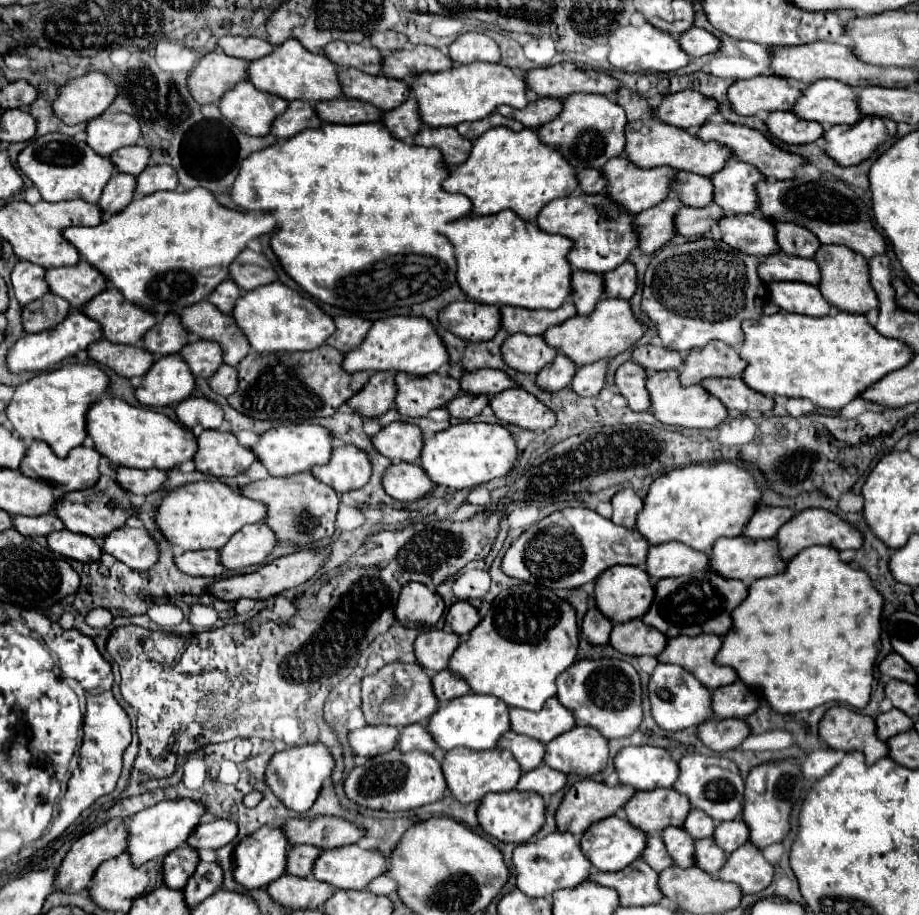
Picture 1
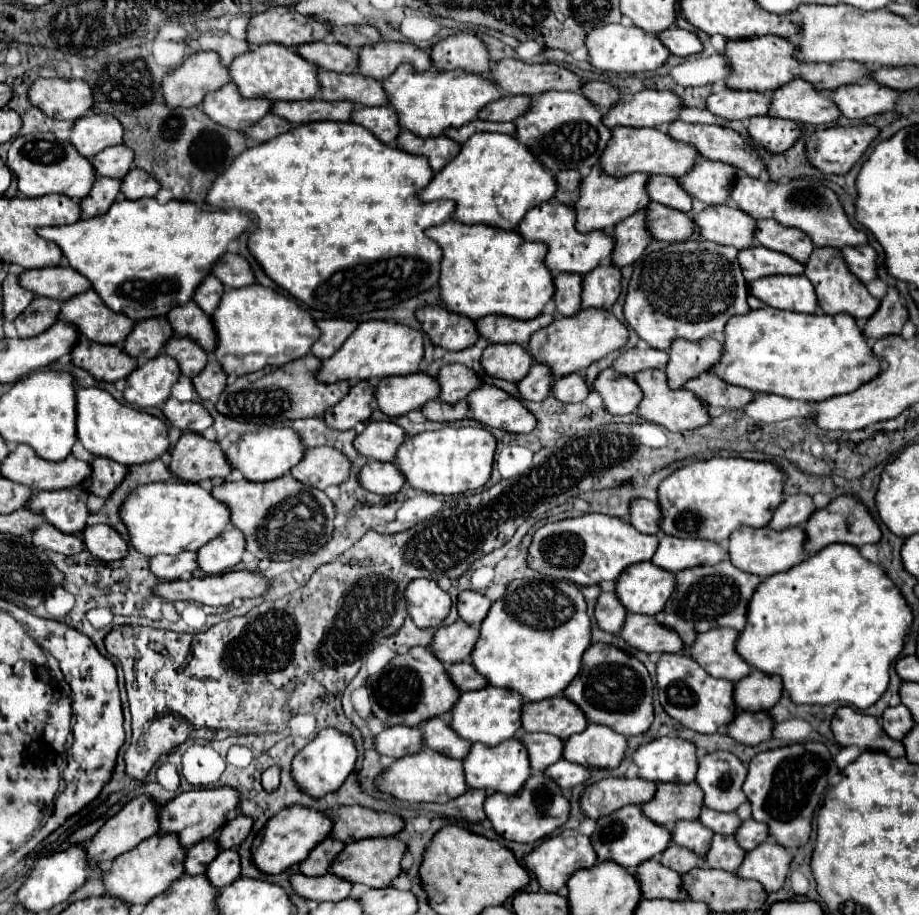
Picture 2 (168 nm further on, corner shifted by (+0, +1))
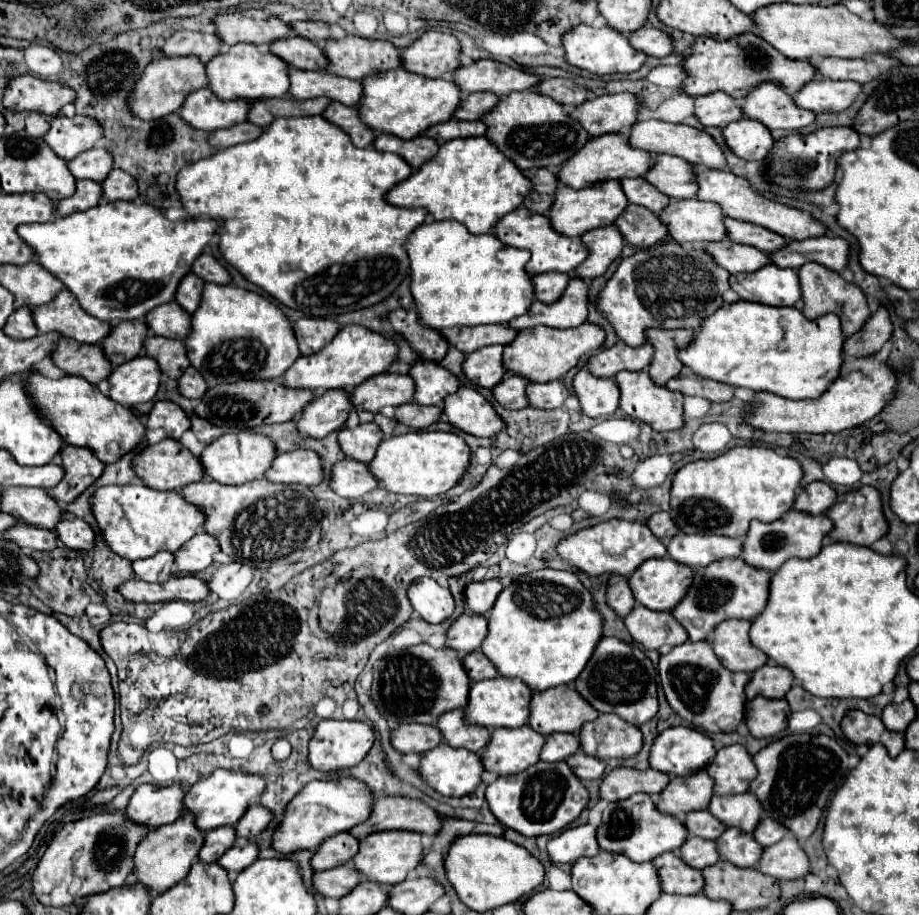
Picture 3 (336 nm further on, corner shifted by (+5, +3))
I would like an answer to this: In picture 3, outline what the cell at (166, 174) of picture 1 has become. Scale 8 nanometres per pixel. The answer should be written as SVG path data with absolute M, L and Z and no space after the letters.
M112 169L100 183L100 187L106 201L134 201L138 197L136 181L132 179L132 175L126 175L120 169Z

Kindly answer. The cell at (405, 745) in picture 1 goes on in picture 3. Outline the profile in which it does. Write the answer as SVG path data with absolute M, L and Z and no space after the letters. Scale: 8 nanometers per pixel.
M460 709L444 713L436 727L442 731L444 741L452 747L464 747L468 751L480 753L480 749L490 743L490 731L486 731L486 727L466 727L466 723L462 723Z

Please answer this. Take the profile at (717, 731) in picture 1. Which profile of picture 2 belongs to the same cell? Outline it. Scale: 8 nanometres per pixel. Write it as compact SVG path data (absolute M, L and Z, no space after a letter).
M737 711L733 721L727 725L727 735L741 745L759 745L767 741L773 731L773 721L767 713Z

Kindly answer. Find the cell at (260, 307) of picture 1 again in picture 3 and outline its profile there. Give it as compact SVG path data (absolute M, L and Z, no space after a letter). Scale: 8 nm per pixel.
M206 283L200 307L192 313L190 335L184 341L190 365L202 373L208 387L240 379L278 379L300 357L286 315L266 297L236 285Z

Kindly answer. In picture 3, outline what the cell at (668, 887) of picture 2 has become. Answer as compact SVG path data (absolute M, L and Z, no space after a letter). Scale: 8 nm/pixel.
M662 853L654 859L654 865L658 867L664 893L694 895L700 893L706 885L706 881L702 879L702 871L690 867L688 863L682 863L676 853Z

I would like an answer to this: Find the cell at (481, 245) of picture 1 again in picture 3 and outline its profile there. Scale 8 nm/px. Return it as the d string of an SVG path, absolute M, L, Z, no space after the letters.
M430 221L422 223L406 239L406 253L410 257L410 293L416 303L418 321L428 329L440 331L444 327L508 323L510 319L524 315L534 301L534 285L524 271L524 265L530 259L530 251L506 247L492 233L472 235L458 221Z

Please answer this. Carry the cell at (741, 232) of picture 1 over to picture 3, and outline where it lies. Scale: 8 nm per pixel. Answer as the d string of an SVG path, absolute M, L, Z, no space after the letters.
M670 199L664 211L658 215L666 223L670 235L678 241L690 243L710 243L726 237L726 227L722 223L724 213L718 205L692 199Z

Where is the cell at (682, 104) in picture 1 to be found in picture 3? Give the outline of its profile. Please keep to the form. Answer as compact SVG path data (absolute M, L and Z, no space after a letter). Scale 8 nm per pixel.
M630 93L602 95L574 107L570 117L578 119L590 137L600 137L606 133L628 135L636 121L636 107L640 107L640 103Z

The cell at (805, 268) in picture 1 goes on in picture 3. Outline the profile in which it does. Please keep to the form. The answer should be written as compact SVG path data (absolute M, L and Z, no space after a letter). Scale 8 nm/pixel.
M718 241L718 243L706 243L702 245L704 251L710 251L714 255L714 263L720 267L726 267L728 273L752 273L758 271L760 267L768 265L770 259L766 253L748 247L748 245L738 245L734 241Z

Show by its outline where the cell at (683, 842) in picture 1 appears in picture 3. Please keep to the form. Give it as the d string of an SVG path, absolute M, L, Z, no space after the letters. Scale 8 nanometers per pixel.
M692 811L686 815L684 823L692 835L712 839L712 841L716 841L718 835L722 835L722 831L726 829L726 823L710 815L710 811Z

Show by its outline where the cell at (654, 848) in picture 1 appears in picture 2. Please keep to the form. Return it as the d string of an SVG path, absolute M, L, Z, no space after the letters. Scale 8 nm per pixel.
M671 843L657 859L661 865L667 865L669 869L675 869L681 875L689 873L693 867L705 867L705 857L699 857L693 851L679 847L675 843Z

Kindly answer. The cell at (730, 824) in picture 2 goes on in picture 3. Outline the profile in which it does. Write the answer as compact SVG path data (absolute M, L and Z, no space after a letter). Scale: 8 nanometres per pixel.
M748 791L742 795L714 795L708 811L728 827L754 831L762 817L762 803L758 803L756 795Z

